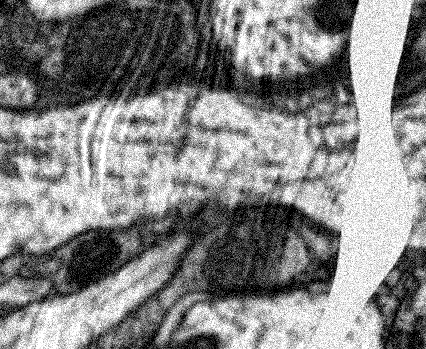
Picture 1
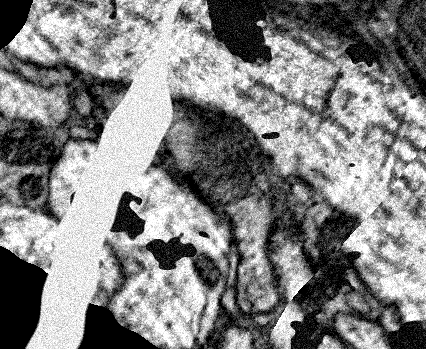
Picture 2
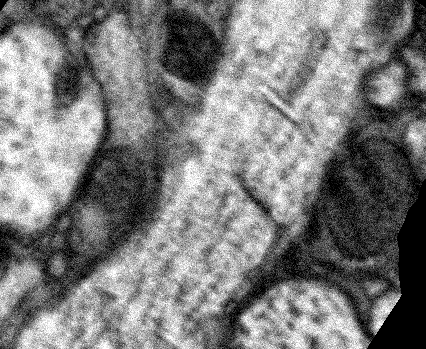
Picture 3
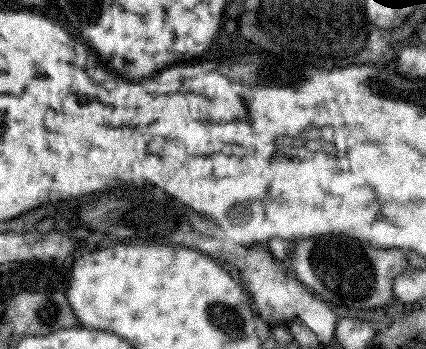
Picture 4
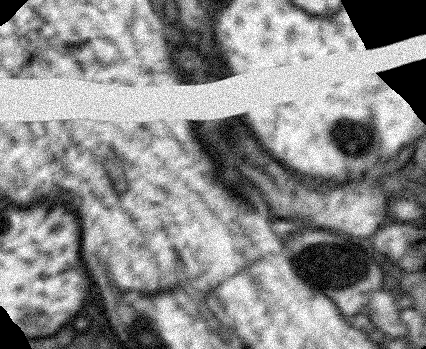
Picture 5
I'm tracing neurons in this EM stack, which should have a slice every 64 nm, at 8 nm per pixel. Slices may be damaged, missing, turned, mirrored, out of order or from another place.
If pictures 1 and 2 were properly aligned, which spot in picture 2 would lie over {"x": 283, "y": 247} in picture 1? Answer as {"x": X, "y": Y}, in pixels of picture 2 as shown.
{"x": 193, "y": 138}

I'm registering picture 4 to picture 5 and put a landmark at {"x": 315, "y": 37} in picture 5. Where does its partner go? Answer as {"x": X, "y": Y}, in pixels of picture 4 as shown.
{"x": 153, "y": 333}

